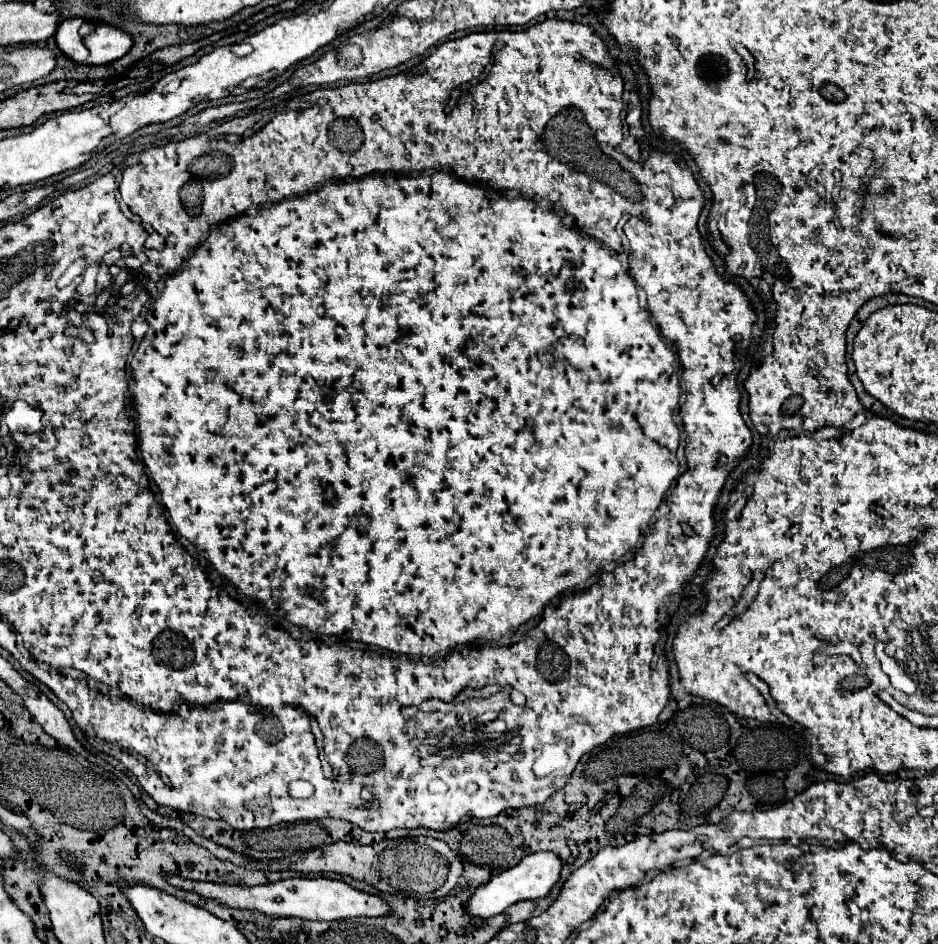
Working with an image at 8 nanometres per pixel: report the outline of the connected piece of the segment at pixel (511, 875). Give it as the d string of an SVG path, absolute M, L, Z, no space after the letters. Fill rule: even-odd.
M553 852L529 854L517 866L507 868L507 870L491 876L489 882L481 884L475 890L475 894L465 902L465 914L473 916L473 918L491 918L521 900L545 898L549 894L549 890L553 888L553 884L559 880L559 872L561 872L561 860Z

